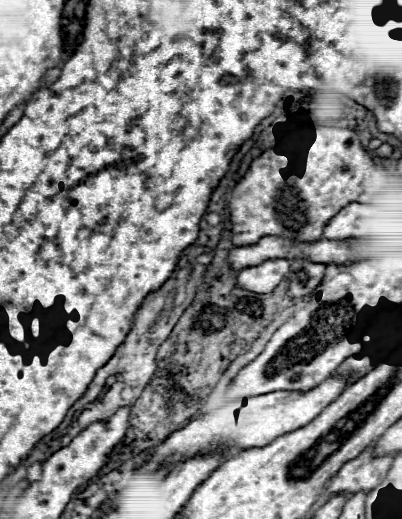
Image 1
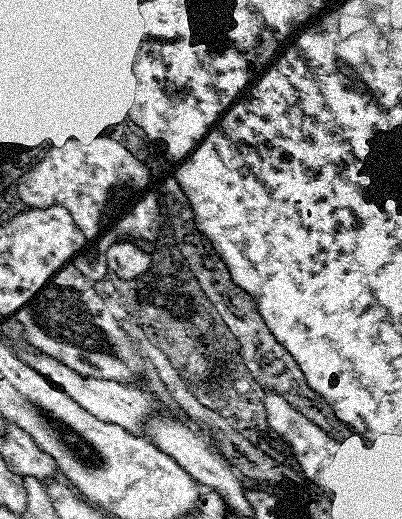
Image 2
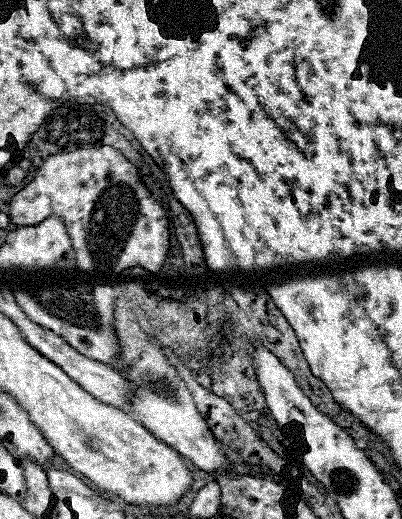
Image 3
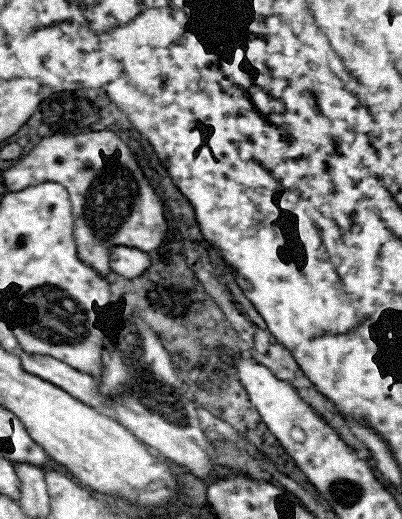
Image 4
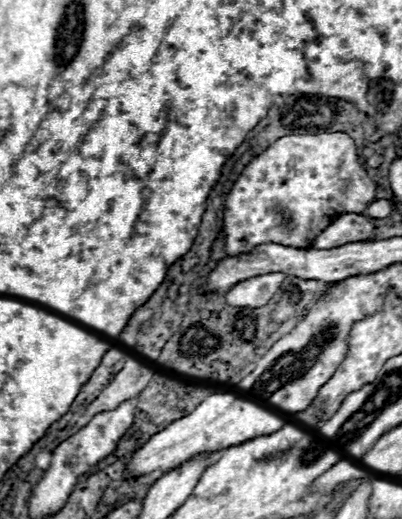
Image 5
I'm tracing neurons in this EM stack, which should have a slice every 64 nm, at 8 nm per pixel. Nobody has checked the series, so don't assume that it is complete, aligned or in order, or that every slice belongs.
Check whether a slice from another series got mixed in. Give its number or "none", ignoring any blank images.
none

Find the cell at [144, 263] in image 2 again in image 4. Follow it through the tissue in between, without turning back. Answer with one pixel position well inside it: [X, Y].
[131, 263]

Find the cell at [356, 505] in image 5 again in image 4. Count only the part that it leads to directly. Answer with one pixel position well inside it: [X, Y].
[35, 502]

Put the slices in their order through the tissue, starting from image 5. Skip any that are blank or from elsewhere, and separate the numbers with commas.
5, 1, 2, 3, 4

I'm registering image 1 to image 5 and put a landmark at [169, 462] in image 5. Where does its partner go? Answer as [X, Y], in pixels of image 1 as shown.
[163, 473]

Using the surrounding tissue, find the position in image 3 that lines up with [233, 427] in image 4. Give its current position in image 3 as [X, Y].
[231, 406]

